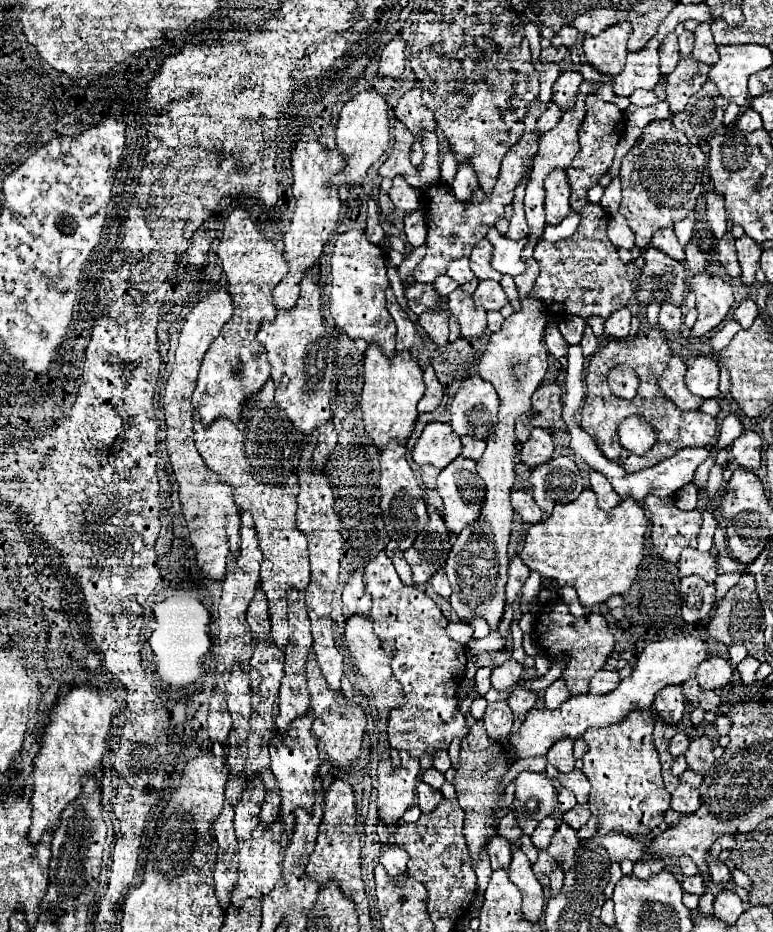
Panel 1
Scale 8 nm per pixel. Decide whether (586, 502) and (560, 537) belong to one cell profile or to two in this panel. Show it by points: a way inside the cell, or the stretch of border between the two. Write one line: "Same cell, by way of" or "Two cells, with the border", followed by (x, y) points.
Same cell, by way of (564, 538)

